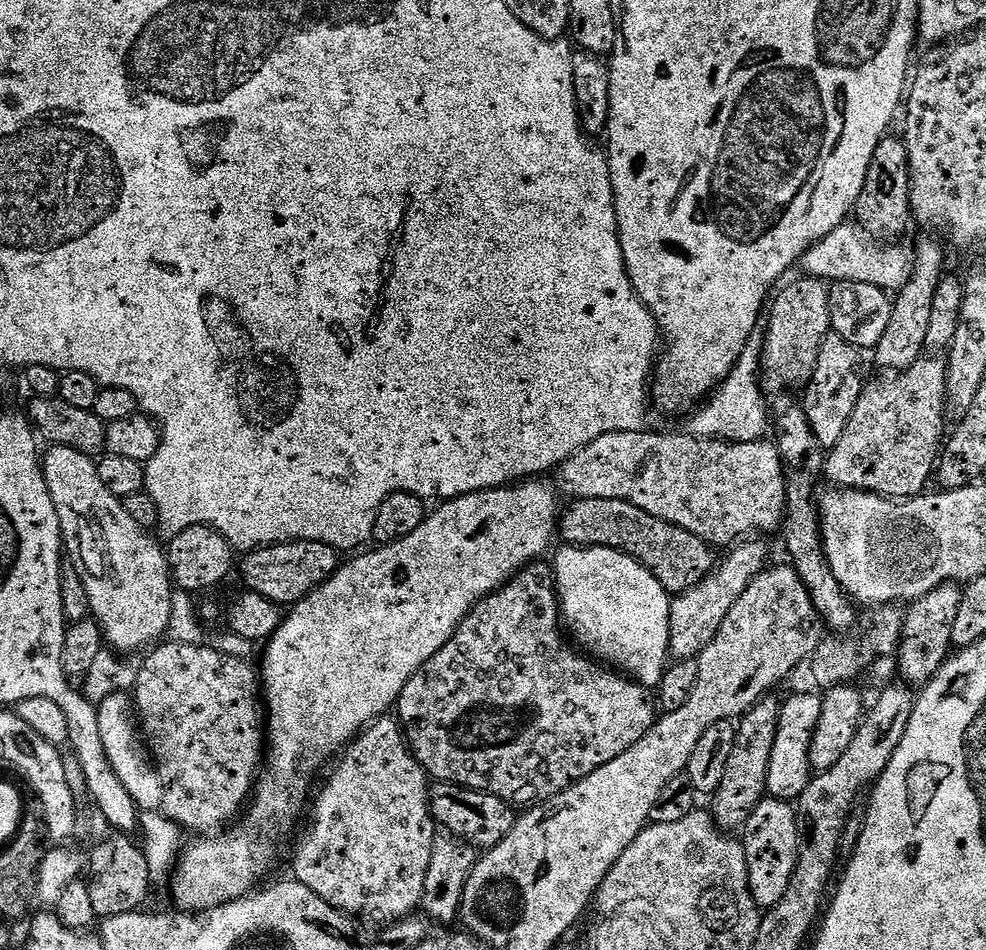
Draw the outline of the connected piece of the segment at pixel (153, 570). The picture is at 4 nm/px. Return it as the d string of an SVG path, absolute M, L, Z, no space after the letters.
M52 446L47 449L42 456L42 467L44 469L44 477L46 478L46 486L50 490L50 498L54 498L54 510L58 510L58 522L60 523L60 534L64 537L64 547L67 555L72 555L71 562L77 574L81 576L82 584L86 588L89 596L89 604L91 615L104 631L105 641L119 653L136 652L142 648L149 649L157 645L166 635L169 626L170 616L172 614L172 593L174 591L174 581L172 571L168 568L168 553L162 547L161 541L149 529L138 526L138 522L134 522L134 518L130 518L130 514L126 514L123 500L119 500L114 494L110 494L110 490L106 490L102 478L98 478L98 470L96 469L97 461L91 456L82 454L78 450L70 450L66 446Z

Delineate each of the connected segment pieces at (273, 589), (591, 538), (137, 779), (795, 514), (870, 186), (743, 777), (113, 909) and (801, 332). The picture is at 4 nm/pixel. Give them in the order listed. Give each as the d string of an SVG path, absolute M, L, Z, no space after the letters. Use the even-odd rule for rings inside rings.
M292 540L289 544L272 544L269 548L257 548L243 557L244 565L238 572L244 575L243 587L256 592L262 598L281 606L291 606L310 595L317 586L328 581L340 567L337 549L322 542Z
M608 498L573 499L563 509L558 536L573 548L613 548L633 556L643 568L648 568L658 582L664 580L692 580L699 584L714 567L713 549L702 538L682 530L665 520L654 518L630 502Z
M127 691L110 694L98 704L98 727L102 730L102 746L106 746L106 758L110 758L114 774L118 774L122 786L126 786L137 808L141 812L161 811L164 807L162 778L156 772L156 765L152 763L147 743L142 739L136 706Z
M803 407L788 408L780 417L775 417L774 443L780 450L780 461L784 463L784 479L788 482L788 503L786 515L782 521L784 544L788 547L791 567L796 569L800 581L812 599L812 605L820 613L823 623L833 628L833 633L848 634L856 624L856 612L853 601L843 586L838 582L836 574L828 569L824 557L824 547L820 542L820 518L818 515L818 487L816 479L824 476L825 449L820 447L818 438L814 438L814 430L810 430L810 422L806 418Z
M889 134L882 142L878 142L878 150L874 150L874 158L870 158L870 170L866 170L866 186L862 186L862 194L854 209L854 220L859 231L876 242L896 242L908 228L908 220L913 219L910 202L910 174L908 173L908 151L899 135Z
M769 694L749 708L739 717L734 750L730 750L730 759L726 761L726 774L722 774L722 782L711 797L710 811L716 825L729 834L736 834L743 829L745 822L754 814L754 810L765 799L768 791L768 775L770 774L770 754L774 750L774 738L780 721L781 701Z
M113 833L100 843L88 862L88 888L94 912L99 919L105 920L139 911L152 890L149 863L143 849L127 833Z
M800 278L770 304L768 333L763 333L764 350L760 354L760 383L765 393L780 396L791 388L807 389L818 366L822 342L833 327L829 285L815 278Z

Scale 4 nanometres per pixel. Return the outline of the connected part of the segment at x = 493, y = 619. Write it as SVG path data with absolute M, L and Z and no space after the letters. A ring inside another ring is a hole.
M537 562L516 573L499 592L493 592L492 595L485 596L479 601L455 634L448 639L446 646L442 646L442 650L438 650L434 658L426 661L408 679L398 701L398 709L400 708L398 719L404 729L404 735L408 737L408 747L412 749L416 761L424 767L433 781L459 784L461 788L471 788L473 792L486 792L490 796L502 798L513 806L521 806L520 804L536 806L541 802L551 801L554 796L559 796L571 784L577 784L582 778L594 774L594 770L606 766L606 762L614 762L618 754L626 754L626 750L630 750L634 742L638 742L648 733L658 719L658 708L654 703L653 693L644 685L637 684L635 680L625 678L601 666L595 659L581 654L571 643L568 645L564 641L563 635L565 636L565 633L562 631L560 602L556 595L553 569L549 565L547 568L544 562Z

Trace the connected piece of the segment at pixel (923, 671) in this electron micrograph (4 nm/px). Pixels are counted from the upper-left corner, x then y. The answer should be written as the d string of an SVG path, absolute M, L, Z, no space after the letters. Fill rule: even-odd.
M949 582L936 587L922 597L913 601L904 616L904 626L900 645L896 649L899 679L910 686L923 686L933 679L952 650L952 638L958 607L961 606L963 593L961 589Z

